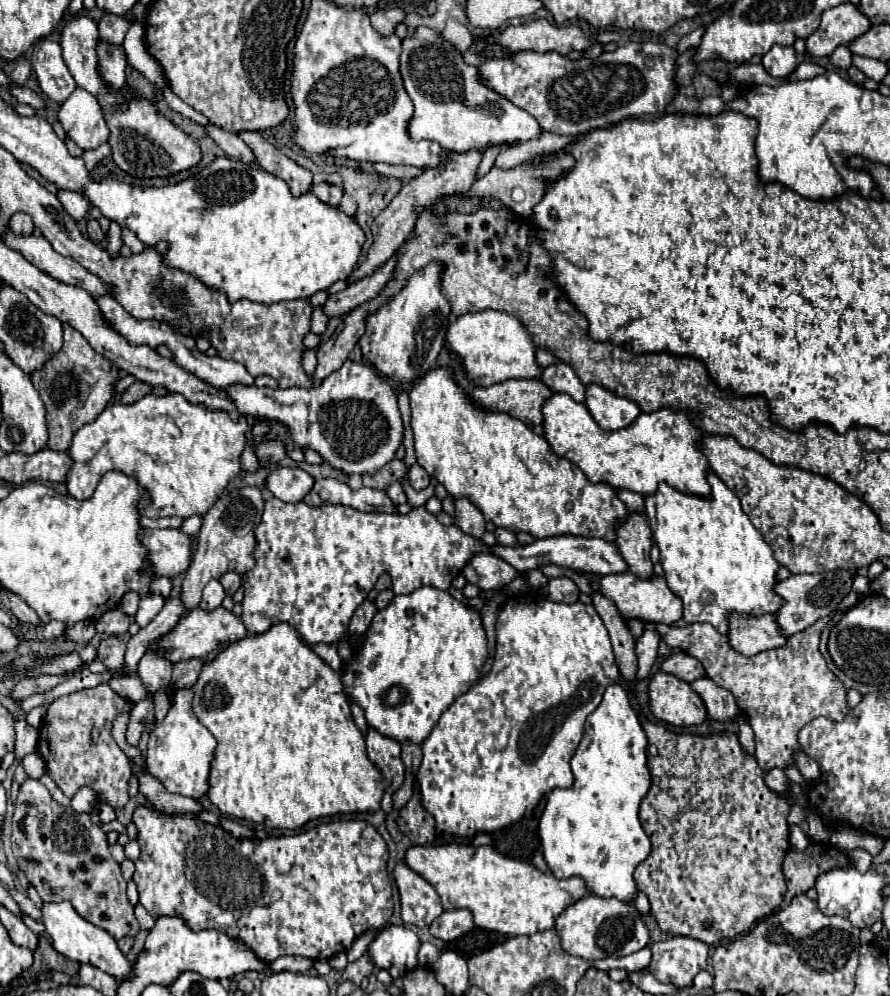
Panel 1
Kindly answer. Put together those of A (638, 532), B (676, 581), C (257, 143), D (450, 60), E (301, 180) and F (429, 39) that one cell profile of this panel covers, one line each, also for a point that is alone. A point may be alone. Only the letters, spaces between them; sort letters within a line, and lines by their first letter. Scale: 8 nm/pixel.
A
B
C E
D F

